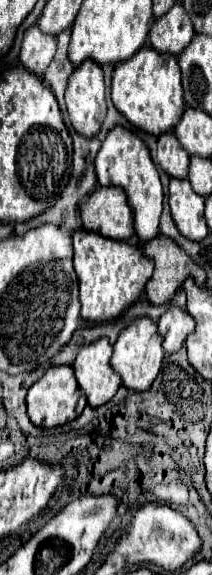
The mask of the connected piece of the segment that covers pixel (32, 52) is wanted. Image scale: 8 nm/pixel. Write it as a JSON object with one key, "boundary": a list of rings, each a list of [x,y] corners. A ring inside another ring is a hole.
{"boundary":[[[38,26],[26,30],[20,50],[20,62],[24,64],[26,70],[42,76],[42,72],[54,58],[54,52],[56,52],[56,36],[44,34]]]}

